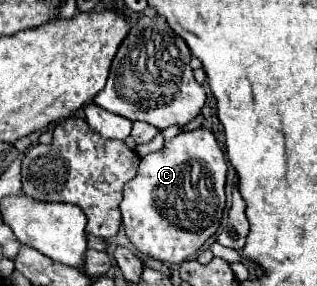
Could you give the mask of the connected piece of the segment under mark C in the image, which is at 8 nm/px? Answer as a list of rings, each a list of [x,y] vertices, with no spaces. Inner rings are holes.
[[[208,128],[180,132],[178,136],[168,140],[162,150],[144,156],[140,160],[138,174],[130,182],[126,182],[124,198],[120,202],[122,224],[134,250],[144,252],[164,264],[182,264],[184,260],[192,258],[220,226],[222,212],[226,206],[226,196],[224,196],[226,170],[228,166],[224,154],[214,134]]]

